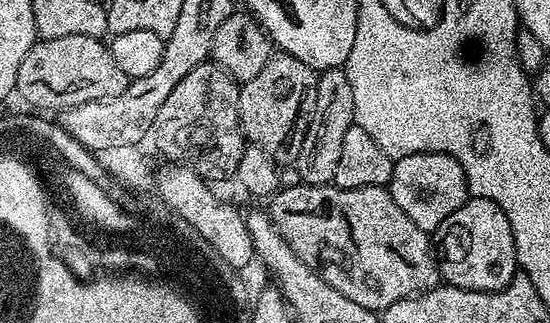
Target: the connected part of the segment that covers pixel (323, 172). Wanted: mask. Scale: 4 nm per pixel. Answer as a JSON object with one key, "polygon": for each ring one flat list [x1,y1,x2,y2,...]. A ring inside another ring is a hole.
{"polygon":[[344,68,326,69,317,79,317,102,313,108,311,118,312,132,306,136,305,143,301,147,301,153,295,162,297,169,296,180,303,185,327,185,330,184,335,175,335,167,339,164,339,154,343,148,343,139,347,131,354,125,353,116,355,115,355,99,351,92,351,83,347,80]]}

